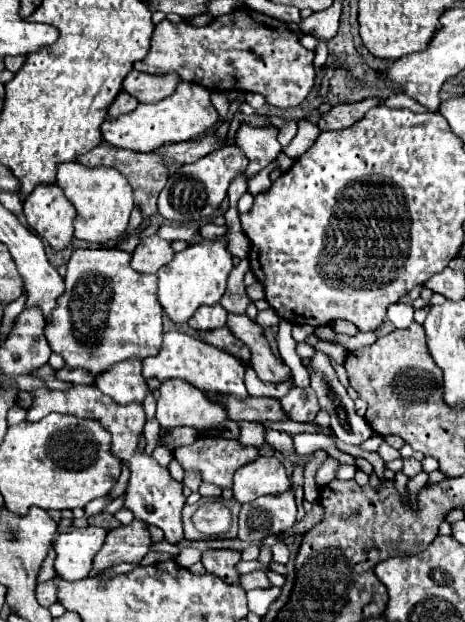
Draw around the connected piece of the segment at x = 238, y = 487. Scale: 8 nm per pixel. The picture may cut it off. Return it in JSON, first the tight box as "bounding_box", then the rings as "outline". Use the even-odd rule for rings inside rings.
{"bounding_box":[234,456,288,504],"outline":[[[260,456],[254,462],[244,464],[234,474],[234,498],[240,504],[252,502],[266,494],[278,494],[288,490],[288,474],[284,464],[272,456]]]}

